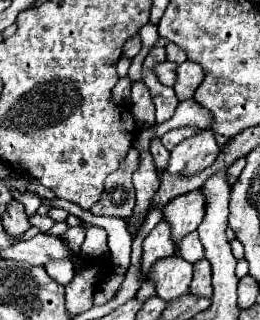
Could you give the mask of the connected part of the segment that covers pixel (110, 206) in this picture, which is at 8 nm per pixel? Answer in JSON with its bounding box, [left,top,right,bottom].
[91,148,139,218]

